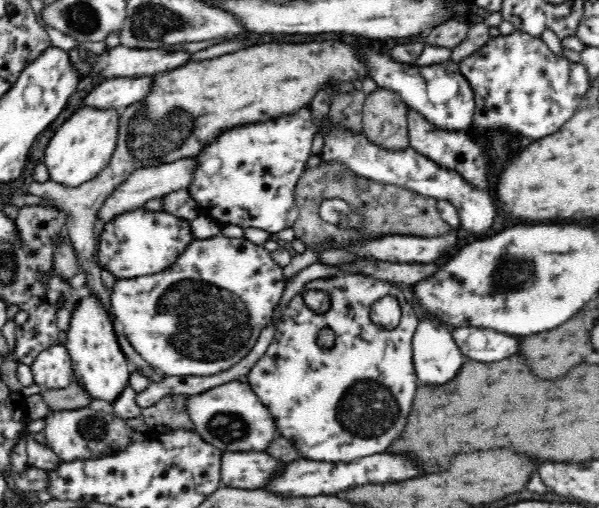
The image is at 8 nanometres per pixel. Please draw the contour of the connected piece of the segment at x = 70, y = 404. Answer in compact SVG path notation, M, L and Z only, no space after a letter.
M75 382L61 389L43 389L39 395L46 404L49 413L62 410L76 410L88 406L91 398Z

